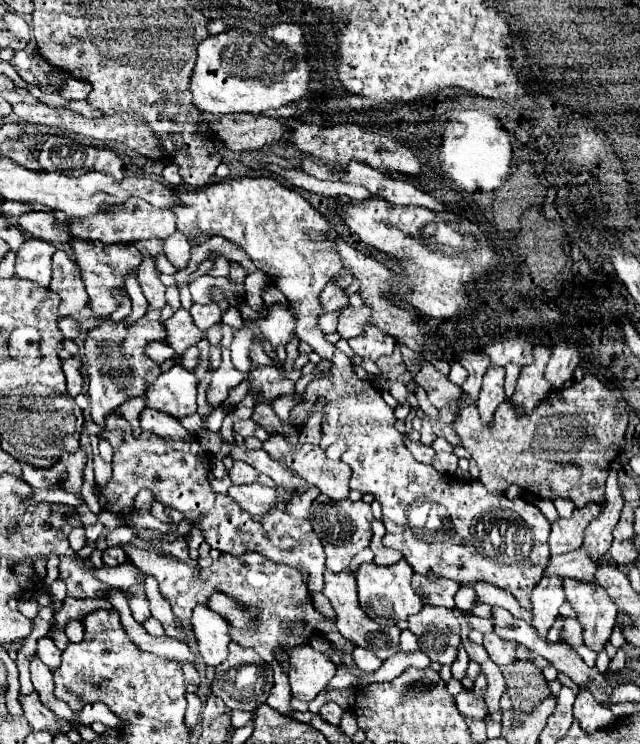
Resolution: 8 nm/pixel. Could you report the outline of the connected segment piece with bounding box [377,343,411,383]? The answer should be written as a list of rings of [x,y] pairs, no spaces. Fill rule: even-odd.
[[[399,343],[395,345],[395,351],[393,351],[389,357],[379,357],[379,359],[377,359],[377,365],[381,367],[381,373],[383,373],[387,379],[401,381],[401,383],[411,381],[411,373],[407,371],[407,367],[405,367],[405,363],[403,363],[403,359],[401,359]]]

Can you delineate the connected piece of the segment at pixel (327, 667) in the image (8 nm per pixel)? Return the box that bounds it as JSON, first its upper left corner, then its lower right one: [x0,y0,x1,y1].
[289,645,335,701]

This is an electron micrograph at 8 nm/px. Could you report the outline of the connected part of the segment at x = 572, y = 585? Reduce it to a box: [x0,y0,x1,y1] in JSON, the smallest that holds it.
[563,577,617,653]

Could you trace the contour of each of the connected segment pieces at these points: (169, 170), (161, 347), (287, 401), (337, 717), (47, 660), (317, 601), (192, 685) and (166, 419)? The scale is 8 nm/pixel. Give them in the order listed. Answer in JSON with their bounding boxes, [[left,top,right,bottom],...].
[[161,163,181,187],[145,341,175,365],[273,393,304,422],[319,701,343,725],[37,637,61,671],[311,593,335,619],[181,663,201,693],[139,409,195,441]]

